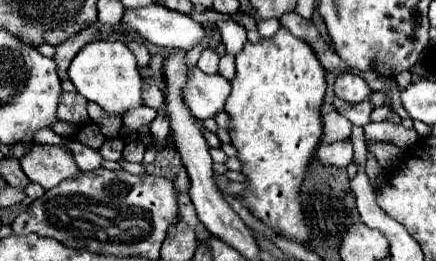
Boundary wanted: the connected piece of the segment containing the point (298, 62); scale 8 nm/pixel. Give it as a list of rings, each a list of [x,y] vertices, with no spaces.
[[[284,26],[272,38],[260,38],[256,44],[246,42],[244,48],[236,54],[236,78],[232,80],[232,92],[226,100],[226,112],[232,118],[230,138],[238,150],[238,158],[244,164],[246,174],[246,192],[244,206],[260,218],[270,228],[276,228],[282,236],[304,242],[310,236],[310,230],[304,224],[300,208],[300,184],[310,164],[314,146],[322,136],[320,106],[326,94],[326,70],[318,62],[314,50],[300,38],[292,36]]]

